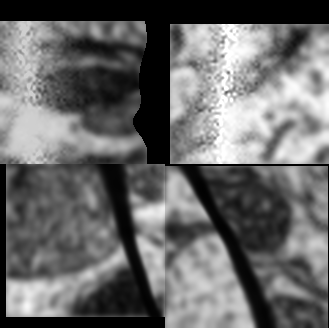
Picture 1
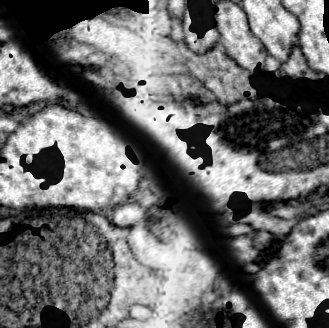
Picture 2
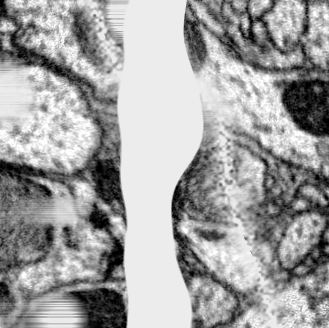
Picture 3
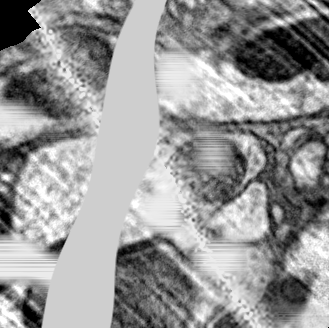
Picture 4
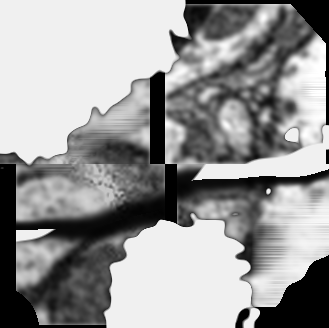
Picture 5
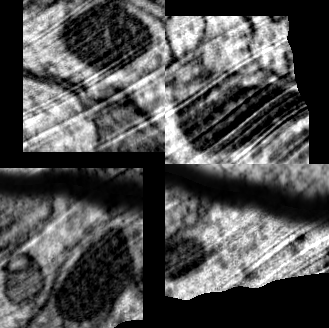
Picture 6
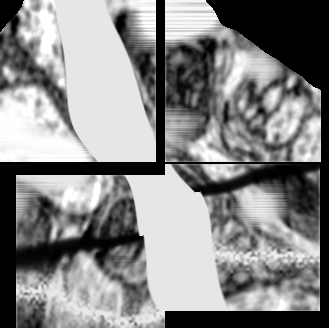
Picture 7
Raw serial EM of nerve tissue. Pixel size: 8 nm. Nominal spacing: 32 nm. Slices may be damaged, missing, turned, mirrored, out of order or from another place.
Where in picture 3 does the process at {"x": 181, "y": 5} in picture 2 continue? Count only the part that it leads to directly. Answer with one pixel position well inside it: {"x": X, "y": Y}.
{"x": 260, "y": 1}

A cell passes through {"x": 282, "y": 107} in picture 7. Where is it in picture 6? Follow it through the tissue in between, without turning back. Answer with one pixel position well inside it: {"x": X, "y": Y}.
{"x": 186, "y": 27}

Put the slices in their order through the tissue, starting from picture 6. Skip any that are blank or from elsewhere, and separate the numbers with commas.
6, 3, 5, 4, 7, 1, 2

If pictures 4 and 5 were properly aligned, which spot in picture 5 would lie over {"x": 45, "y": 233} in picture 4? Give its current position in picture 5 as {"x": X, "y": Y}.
{"x": 38, "y": 253}

